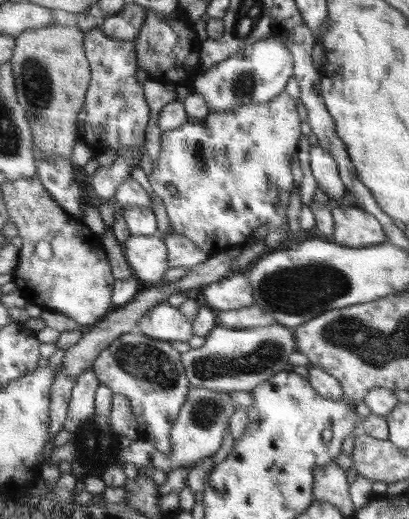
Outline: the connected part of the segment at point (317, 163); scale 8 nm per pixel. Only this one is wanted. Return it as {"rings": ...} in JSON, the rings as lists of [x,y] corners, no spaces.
{"rings":[[[319,145],[310,150],[310,168],[318,187],[334,200],[340,200],[345,195],[345,187],[339,176],[338,164],[330,152]]]}

